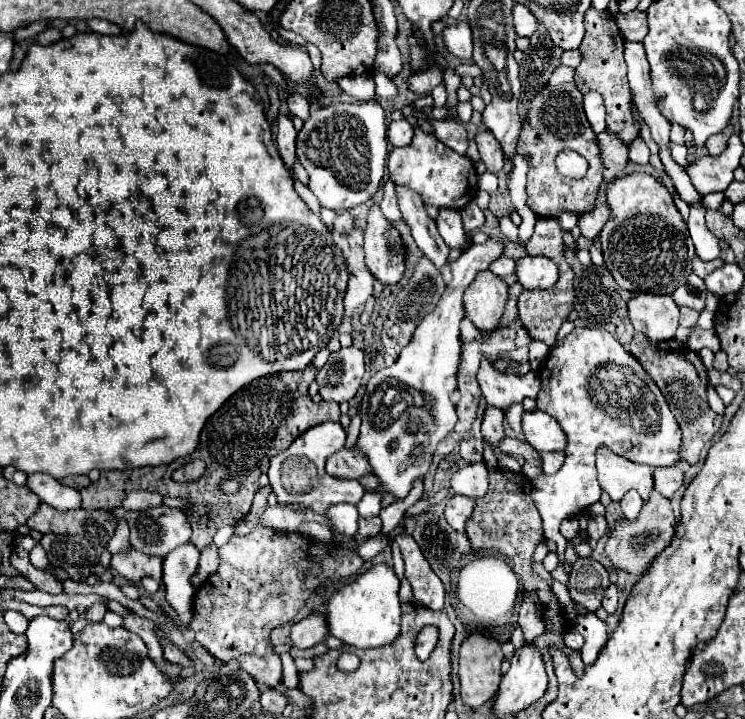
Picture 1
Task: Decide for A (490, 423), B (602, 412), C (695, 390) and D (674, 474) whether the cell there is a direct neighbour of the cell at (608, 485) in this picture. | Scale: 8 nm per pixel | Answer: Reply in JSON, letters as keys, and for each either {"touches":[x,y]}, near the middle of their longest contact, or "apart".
{"A":"apart","B":{"touches":[620,456]},"C":"apart","D":{"touches":[653,478]}}

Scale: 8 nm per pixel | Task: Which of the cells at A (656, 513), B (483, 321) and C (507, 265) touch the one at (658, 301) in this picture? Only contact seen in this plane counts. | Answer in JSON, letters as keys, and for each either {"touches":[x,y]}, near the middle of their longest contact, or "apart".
{"A":"apart","B":"apart","C":"apart"}

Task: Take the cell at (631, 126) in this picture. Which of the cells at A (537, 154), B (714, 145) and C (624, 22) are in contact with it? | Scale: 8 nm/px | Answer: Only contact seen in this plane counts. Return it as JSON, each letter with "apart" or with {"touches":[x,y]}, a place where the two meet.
{"A":{"touches":[575,84]},"B":"apart","C":{"touches":[618,29]}}

